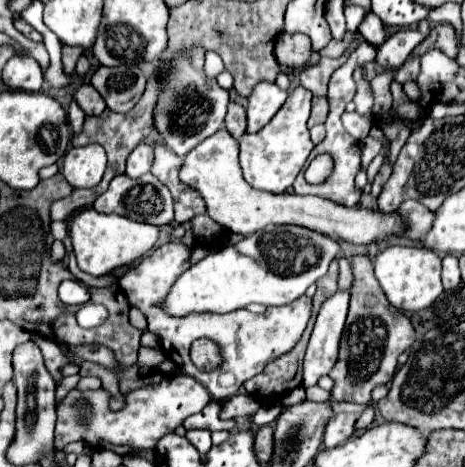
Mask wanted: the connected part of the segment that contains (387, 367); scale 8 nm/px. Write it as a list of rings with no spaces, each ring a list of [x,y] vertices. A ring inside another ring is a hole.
[[[358,255],[350,261],[354,269],[354,287],[346,327],[340,339],[338,361],[330,371],[330,377],[334,379],[330,401],[370,403],[372,389],[386,385],[392,379],[396,371],[396,357],[414,343],[414,327],[404,313],[388,303],[382,287],[376,283],[376,277],[372,273],[370,257]]]

